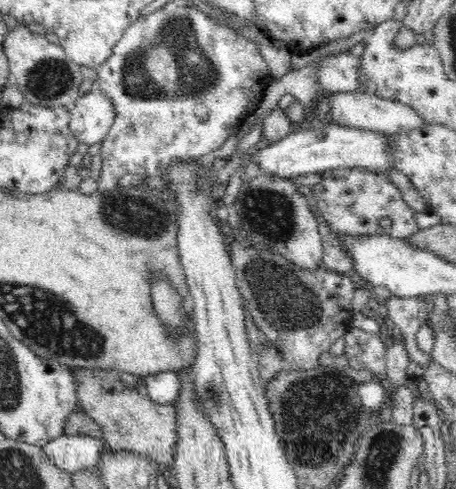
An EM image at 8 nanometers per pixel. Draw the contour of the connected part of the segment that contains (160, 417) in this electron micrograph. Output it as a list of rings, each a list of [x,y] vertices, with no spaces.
[[[73,368],[76,377],[78,412],[83,410],[101,427],[105,445],[111,451],[128,450],[148,458],[159,469],[173,472],[172,456],[178,443],[177,409],[173,404],[158,404],[147,394],[127,386],[120,380],[120,371]]]

